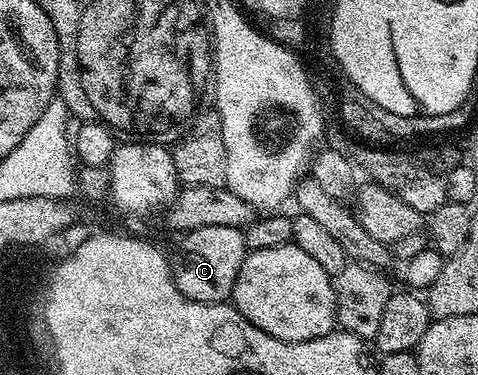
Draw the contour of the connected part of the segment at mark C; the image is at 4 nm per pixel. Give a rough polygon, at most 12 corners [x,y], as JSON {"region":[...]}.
{"region":[[202,226],[179,237],[172,281],[203,304],[232,299],[244,233]]}

